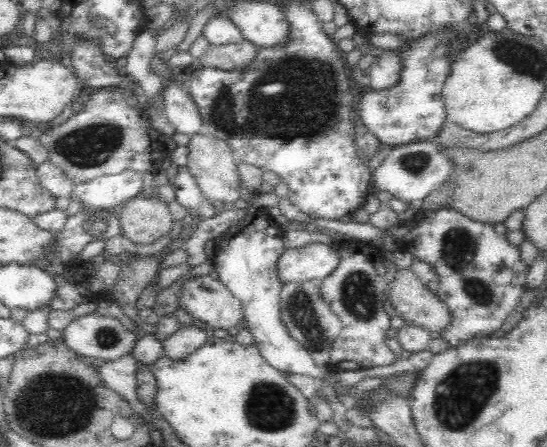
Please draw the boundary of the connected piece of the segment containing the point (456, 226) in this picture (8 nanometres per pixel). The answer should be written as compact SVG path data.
M441 208L423 211L423 217L417 221L417 225L404 234L405 251L435 266L439 278L436 294L451 311L451 326L442 333L450 347L467 340L500 333L500 328L521 301L523 293L530 289L526 280L529 265L521 259L520 247L507 241L505 223L484 223L462 215L455 209Z

